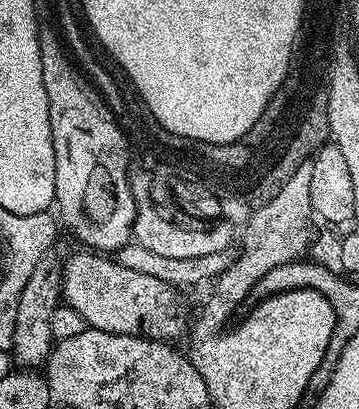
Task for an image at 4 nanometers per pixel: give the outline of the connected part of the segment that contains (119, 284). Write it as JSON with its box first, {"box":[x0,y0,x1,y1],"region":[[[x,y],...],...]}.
{"box":[61,253,187,341],"region":[[[82,253],[74,255],[67,263],[61,264],[62,289],[61,298],[65,306],[76,309],[80,317],[84,317],[87,327],[95,327],[117,335],[143,335],[146,339],[161,339],[163,341],[178,341],[182,334],[187,334],[186,303],[182,300],[183,292],[176,287],[170,287],[156,277],[147,277],[144,273],[136,273],[132,269],[124,269],[117,258],[107,257],[102,253]]]}

